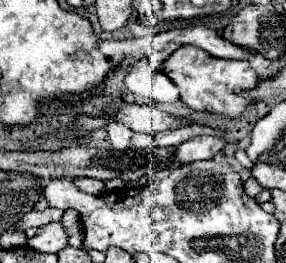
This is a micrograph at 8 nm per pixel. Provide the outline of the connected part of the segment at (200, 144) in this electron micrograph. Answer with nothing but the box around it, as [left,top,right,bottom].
[176,137,226,165]

